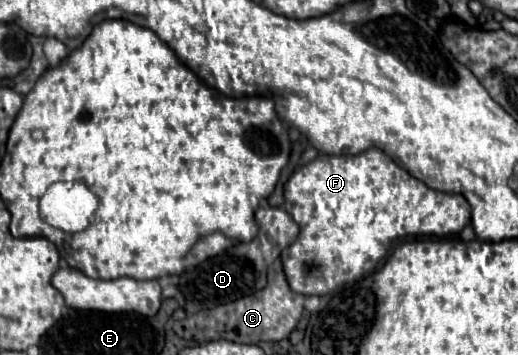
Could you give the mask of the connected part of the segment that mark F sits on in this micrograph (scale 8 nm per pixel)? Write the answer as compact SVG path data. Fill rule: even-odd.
M369 148L357 156L317 156L313 162L299 168L285 184L285 210L299 224L301 232L297 240L281 252L281 260L291 290L303 296L331 294L337 286L373 272L395 238L409 234L451 236L459 234L471 220L471 208L461 194L439 192L425 186L379 148Z

